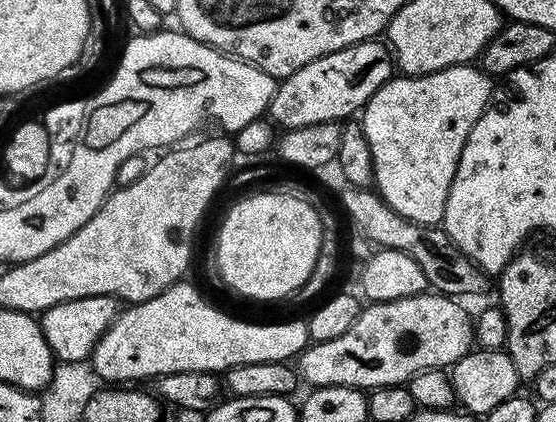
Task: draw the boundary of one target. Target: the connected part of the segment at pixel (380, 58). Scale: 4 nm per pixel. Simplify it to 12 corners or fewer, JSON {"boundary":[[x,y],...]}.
{"boundary":[[384,40],[312,60],[267,113],[284,130],[340,122],[395,76]]}

